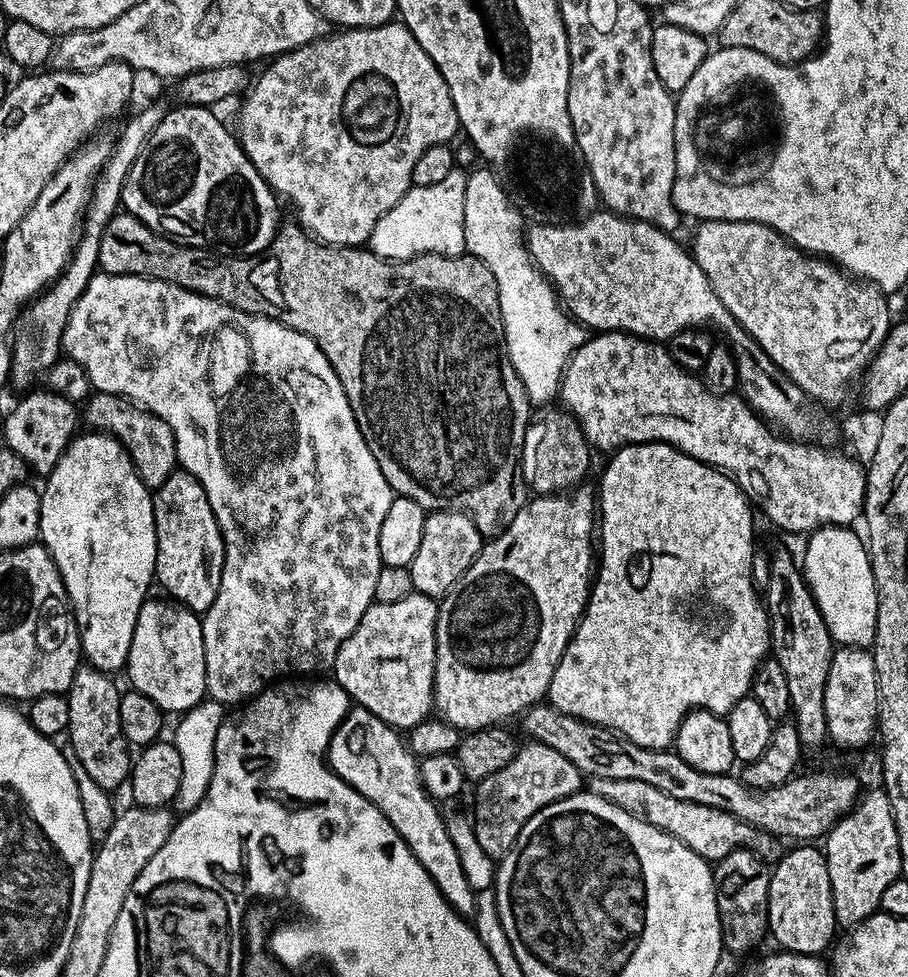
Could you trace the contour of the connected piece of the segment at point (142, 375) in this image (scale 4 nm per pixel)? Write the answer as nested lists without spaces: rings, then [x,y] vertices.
[[[107,274],[92,276],[86,286],[86,290],[78,298],[76,305],[70,310],[70,318],[66,322],[64,330],[62,352],[67,359],[73,360],[82,368],[89,385],[96,392],[109,392],[115,396],[123,396],[131,400],[133,404],[153,412],[158,418],[162,418],[162,422],[166,422],[166,426],[170,426],[170,430],[174,430],[176,459],[179,467],[183,471],[189,472],[206,490],[206,498],[210,502],[210,510],[214,510],[214,518],[218,522],[220,533],[224,539],[224,565],[222,566],[222,582],[218,590],[218,598],[214,598],[214,602],[202,616],[202,634],[204,635],[204,653],[206,654],[207,695],[211,699],[218,701],[219,704],[240,706],[251,700],[252,697],[257,696],[259,692],[263,692],[269,684],[279,681],[281,678],[288,678],[293,674],[327,673],[324,671],[327,668],[329,671],[335,665],[336,655],[342,646],[342,642],[346,642],[346,638],[350,638],[350,634],[354,634],[358,622],[362,622],[362,614],[366,614],[366,610],[375,601],[374,586],[378,583],[378,574],[382,567],[380,551],[378,550],[378,534],[382,534],[382,521],[384,521],[386,513],[390,510],[394,493],[391,486],[386,482],[386,478],[382,474],[374,454],[370,454],[370,446],[366,446],[366,442],[362,438],[362,430],[354,418],[354,410],[350,406],[350,402],[342,390],[342,382],[338,382],[338,374],[334,374],[326,354],[322,354],[320,347],[306,334],[302,334],[293,328],[288,328],[285,324],[280,324],[276,320],[268,320],[265,316],[251,316],[251,314],[244,312],[240,308],[232,308],[228,304],[223,304],[221,300],[212,300],[209,296],[200,296],[196,292],[188,292],[186,289],[177,286],[177,284],[171,284],[165,280],[151,280],[148,276],[109,276]]]

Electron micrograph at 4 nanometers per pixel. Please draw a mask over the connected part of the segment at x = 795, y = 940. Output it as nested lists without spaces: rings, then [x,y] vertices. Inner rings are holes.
[[[819,847],[789,848],[792,849],[784,857],[781,855],[775,861],[776,868],[774,864],[771,869],[772,877],[768,887],[768,932],[785,952],[820,956],[823,948],[827,949],[833,943],[838,932],[830,870],[826,870],[826,858]]]

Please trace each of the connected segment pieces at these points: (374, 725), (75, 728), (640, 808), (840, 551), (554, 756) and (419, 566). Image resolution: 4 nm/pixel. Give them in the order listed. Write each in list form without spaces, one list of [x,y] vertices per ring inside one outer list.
[[[359,706],[349,707],[344,715],[344,721],[337,726],[328,743],[326,763],[341,780],[345,780],[358,794],[362,794],[378,810],[382,810],[384,817],[394,826],[401,838],[408,843],[408,849],[418,858],[418,862],[430,874],[430,878],[438,886],[438,890],[448,900],[448,904],[456,912],[471,914],[474,910],[474,893],[470,882],[466,882],[466,874],[462,874],[462,862],[458,862],[458,850],[454,850],[454,842],[448,837],[448,826],[445,817],[440,817],[437,801],[424,793],[420,781],[420,765],[417,757],[408,749],[397,729],[390,727],[382,718],[370,714],[370,710]]]
[[[81,666],[76,669],[74,682],[70,682],[66,693],[68,705],[70,706],[70,722],[66,733],[67,743],[78,754],[78,762],[90,773],[90,778],[102,786],[102,790],[109,794],[115,793],[115,788],[120,788],[129,783],[132,774],[133,753],[130,751],[130,745],[122,734],[122,717],[118,715],[118,702],[122,695],[121,689],[116,689],[116,684],[111,675],[107,672],[99,672],[97,668],[91,666]]]
[[[595,778],[591,781],[590,790],[596,796],[606,798],[606,802],[626,810],[626,814],[634,814],[634,818],[650,822],[650,826],[678,838],[678,842],[694,850],[694,854],[703,860],[721,860],[735,848],[749,848],[761,858],[777,855],[777,837],[769,832],[763,832],[760,828],[734,818],[732,814],[726,814],[726,810],[714,810],[714,806],[698,806],[698,802],[682,802],[682,798],[670,798],[670,794],[662,794],[662,790],[646,782],[634,782],[631,778]]]
[[[821,526],[817,528],[807,537],[808,545],[804,548],[804,560],[802,556],[802,571],[804,581],[812,591],[812,597],[816,599],[818,610],[826,622],[833,641],[845,648],[871,649],[876,629],[876,615],[878,614],[878,594],[874,586],[874,574],[870,566],[865,541],[859,535],[856,537],[852,531],[853,529],[848,526]]]
[[[535,742],[521,743],[514,758],[510,758],[498,774],[490,774],[490,778],[475,785],[476,801],[472,804],[470,819],[482,850],[492,856],[493,861],[499,862],[514,846],[522,826],[526,826],[526,822],[547,804],[581,791],[580,780],[582,774],[574,762],[558,754],[558,750],[550,750],[550,746]]]
[[[432,510],[424,517],[422,543],[418,545],[418,554],[414,554],[412,563],[408,565],[408,573],[412,576],[412,587],[424,596],[443,598],[466,574],[468,567],[478,558],[481,548],[486,543],[480,535],[478,526],[464,512]]]

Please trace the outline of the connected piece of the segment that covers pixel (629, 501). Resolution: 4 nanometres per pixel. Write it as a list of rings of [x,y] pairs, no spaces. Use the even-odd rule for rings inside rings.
[[[627,444],[625,448],[617,448],[615,452],[611,453],[609,460],[612,461],[605,466],[604,473],[600,476],[600,492],[598,488],[598,567],[595,569],[594,579],[590,584],[588,605],[584,608],[584,615],[580,617],[580,623],[576,626],[576,632],[572,636],[572,641],[566,646],[566,650],[554,670],[554,678],[550,678],[546,700],[547,703],[553,704],[562,714],[570,714],[574,718],[582,718],[586,722],[594,722],[603,728],[611,728],[612,731],[625,736],[630,742],[638,742],[638,746],[671,749],[676,739],[676,731],[680,729],[680,724],[689,712],[703,710],[705,712],[727,714],[738,701],[749,695],[752,690],[752,680],[756,677],[756,668],[769,655],[772,639],[768,629],[768,609],[762,603],[761,597],[758,595],[758,589],[751,576],[751,562],[754,553],[754,546],[752,546],[753,509],[750,507],[748,497],[745,496],[742,489],[737,486],[735,480],[727,472],[721,472],[720,469],[713,468],[710,464],[703,464],[702,461],[694,459],[693,456],[687,456],[685,452],[678,451],[670,444]]]

